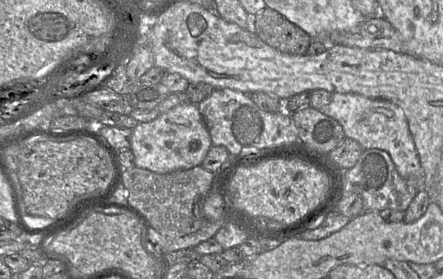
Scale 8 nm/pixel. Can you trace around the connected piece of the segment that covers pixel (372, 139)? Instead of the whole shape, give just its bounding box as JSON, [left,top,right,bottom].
[320,93,423,193]

